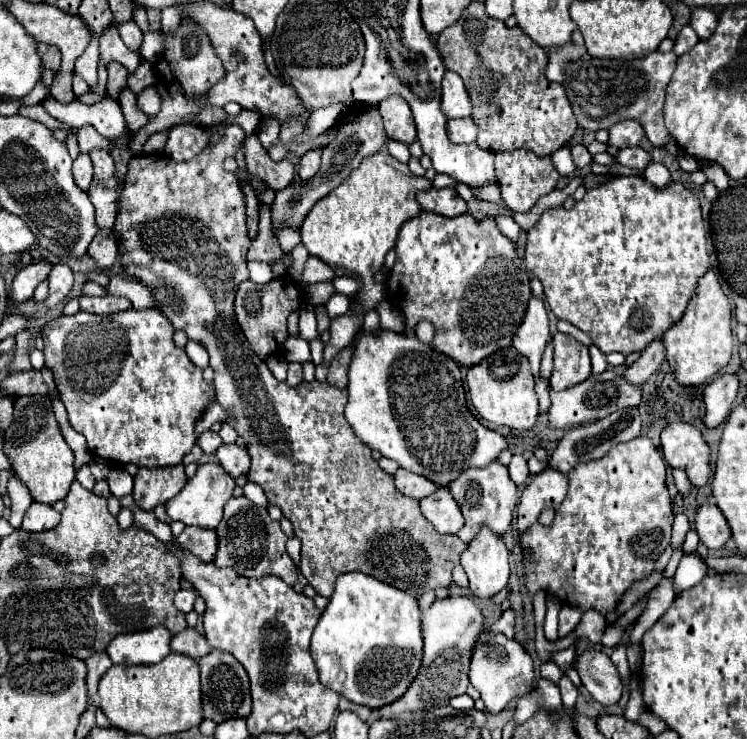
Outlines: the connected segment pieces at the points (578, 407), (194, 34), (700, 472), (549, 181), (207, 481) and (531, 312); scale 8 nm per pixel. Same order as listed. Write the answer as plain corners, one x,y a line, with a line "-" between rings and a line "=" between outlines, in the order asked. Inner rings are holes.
606,370
604,374
592,374
588,380
584,380
578,386
572,386
562,392
548,390
550,394
550,410
548,410
548,424
550,428
574,428
582,426
584,422
600,420
620,408
626,406
638,406
640,404
640,386
628,384
620,374
=
184,20
180,24
180,30
178,30
178,34
174,38
166,38
164,60
172,68
172,78
176,82
180,82
180,86
184,88
184,92
188,96
198,96
198,94
208,92
218,80
224,78
224,66
222,66
220,58
216,56
208,36
188,20
=
674,422
662,432
664,460
682,468
694,486
706,486
710,478
710,452
700,430
688,422
=
524,148
496,154
496,176
498,176
502,200
514,212
528,212
538,202
538,198
542,198
554,190
554,186
560,178
560,174
552,166
550,156
540,158
534,152
524,150
=
200,464
196,474
186,482
186,486
166,502
166,512
172,520
180,520
186,526
200,526
200,528
216,528
222,520
224,504
232,498
236,482
220,464
=
532,296
528,302
526,318
520,324
512,346
518,350
518,354
526,356
530,360
530,368
534,378
538,380
540,376
540,360
544,354
544,348
550,338
550,328
548,328
548,312
546,306
540,298

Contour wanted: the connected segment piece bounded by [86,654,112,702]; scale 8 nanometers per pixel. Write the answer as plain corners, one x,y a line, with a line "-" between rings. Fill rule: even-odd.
93,654
86,660
86,670
88,670
88,678
86,678
86,686
88,686
88,696
90,700
98,700
98,680
102,678
102,674
112,666
108,654

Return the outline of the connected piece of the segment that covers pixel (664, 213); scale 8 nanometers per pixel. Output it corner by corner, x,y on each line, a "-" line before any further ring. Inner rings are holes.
618,176
598,188
592,188
586,192
586,196
576,202
570,210
566,210
564,206
558,208
548,208
540,220
536,222
536,226
528,232
526,238
526,256
524,256
526,268
530,274
534,274
542,286
544,286
544,294
546,294
546,302
550,306
550,310
562,318
572,322
574,326
578,326
582,332
586,332
592,342
604,352
622,352
624,356
628,356
630,352
636,350
644,350
648,346
648,342
660,338
674,322
678,322
688,306
688,300
694,292
694,286
698,282
698,278
702,274
706,274
706,270
710,268
710,260
708,260
708,252
706,252
706,238
704,238
704,222
702,222
702,212
700,212
700,202
694,196
694,192
690,190
688,184
684,182
670,182
664,188
656,188
650,182
646,182
640,176

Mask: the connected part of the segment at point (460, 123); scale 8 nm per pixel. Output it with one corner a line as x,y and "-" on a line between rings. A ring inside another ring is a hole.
456,118
448,120
448,138
456,144
472,144
476,140
476,126
472,118

